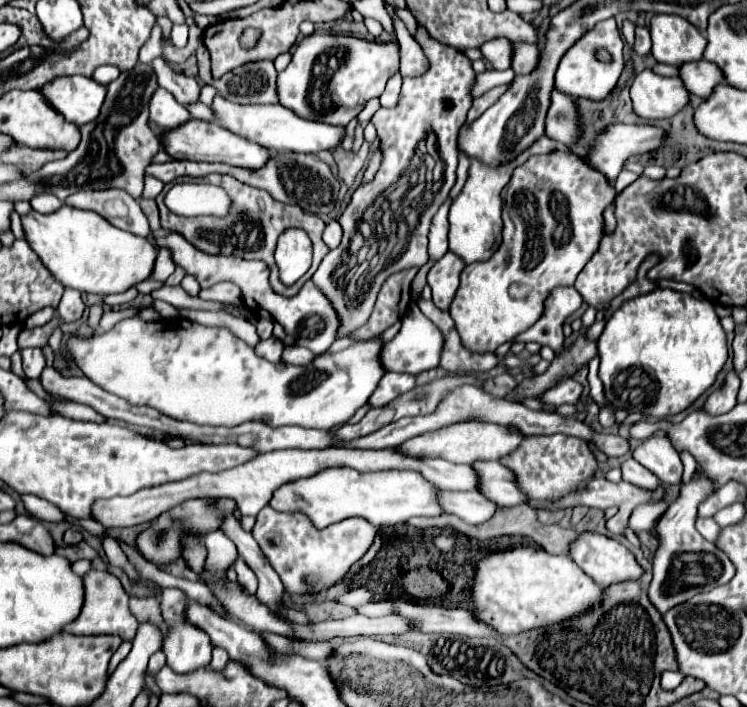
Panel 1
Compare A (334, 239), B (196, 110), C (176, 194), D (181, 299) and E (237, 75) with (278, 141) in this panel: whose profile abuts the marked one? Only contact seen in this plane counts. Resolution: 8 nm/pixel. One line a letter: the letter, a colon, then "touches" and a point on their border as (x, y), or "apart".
A: apart
B: touches (212, 113)
C: apart
D: apart
E: touches (245, 103)

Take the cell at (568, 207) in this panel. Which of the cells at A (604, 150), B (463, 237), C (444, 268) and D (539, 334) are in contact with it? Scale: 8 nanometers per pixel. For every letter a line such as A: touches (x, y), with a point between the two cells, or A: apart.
A: touches (595, 168)
B: touches (503, 201)
C: touches (457, 288)
D: touches (538, 319)

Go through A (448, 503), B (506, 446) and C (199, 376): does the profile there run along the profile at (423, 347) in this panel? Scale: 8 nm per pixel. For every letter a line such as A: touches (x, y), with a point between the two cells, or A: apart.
A: apart
B: apart
C: touches (380, 358)

